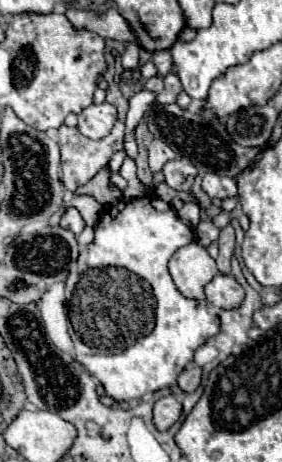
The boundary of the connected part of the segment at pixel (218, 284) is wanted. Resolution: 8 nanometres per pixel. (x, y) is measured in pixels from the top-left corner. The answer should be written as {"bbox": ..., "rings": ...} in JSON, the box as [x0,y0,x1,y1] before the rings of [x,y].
{"bbox":[205,274,245,310],"rings":[[[217,274],[205,286],[205,294],[207,294],[209,304],[223,308],[223,310],[239,308],[245,298],[245,290],[237,284],[237,280],[233,276],[223,276],[223,274]]]}

